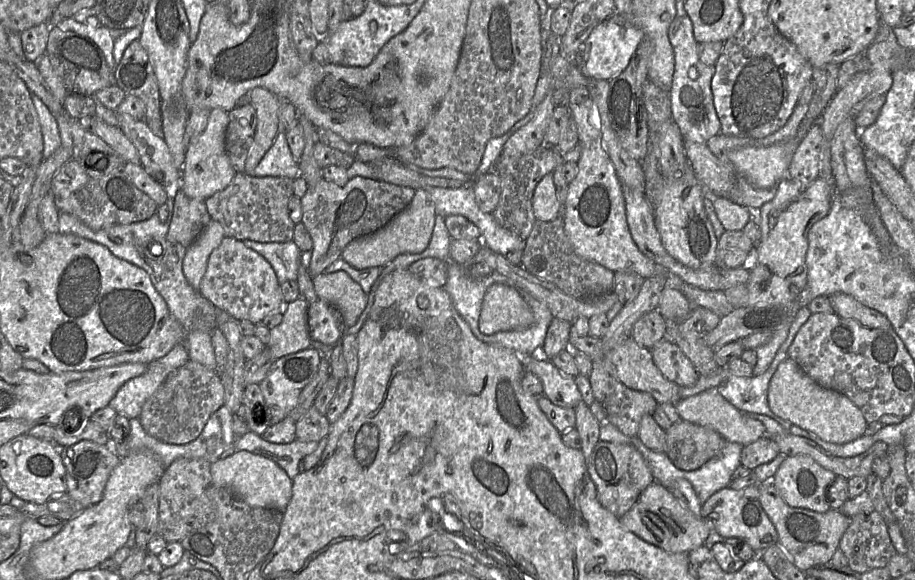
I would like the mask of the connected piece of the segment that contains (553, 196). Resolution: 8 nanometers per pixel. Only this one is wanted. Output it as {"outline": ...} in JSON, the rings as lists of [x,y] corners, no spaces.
{"outline":[[[552,173],[545,175],[537,184],[532,197],[532,207],[538,221],[549,222],[560,216],[560,202]]]}

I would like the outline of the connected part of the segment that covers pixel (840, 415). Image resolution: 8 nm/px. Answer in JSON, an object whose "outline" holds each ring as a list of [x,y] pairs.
{"outline":[[[790,357],[784,359],[773,374],[767,399],[775,415],[827,442],[854,441],[863,436],[868,427],[861,410],[847,396],[817,384]]]}

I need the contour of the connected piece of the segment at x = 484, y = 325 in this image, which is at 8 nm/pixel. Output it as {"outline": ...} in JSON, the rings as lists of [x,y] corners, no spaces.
{"outline":[[[494,283],[484,295],[479,330],[485,335],[523,330],[534,323],[534,315],[522,291],[512,285]]]}

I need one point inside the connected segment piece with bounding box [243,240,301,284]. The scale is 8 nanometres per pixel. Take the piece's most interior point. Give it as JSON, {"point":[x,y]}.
{"point":[284,258]}

